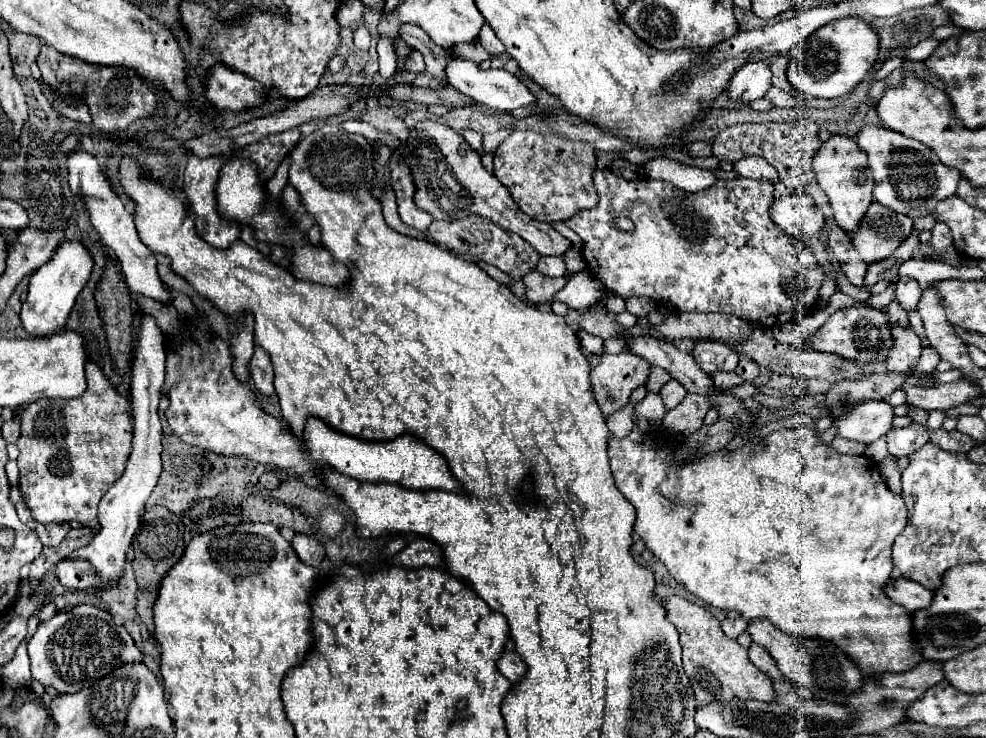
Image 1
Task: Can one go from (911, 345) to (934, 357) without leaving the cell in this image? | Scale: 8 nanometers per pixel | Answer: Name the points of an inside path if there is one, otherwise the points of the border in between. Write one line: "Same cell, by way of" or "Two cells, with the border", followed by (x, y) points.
Two cells, with the border (925, 344), (923, 347), (922, 357), (920, 358), (918, 368), (923, 370), (924, 372), (933, 374)

